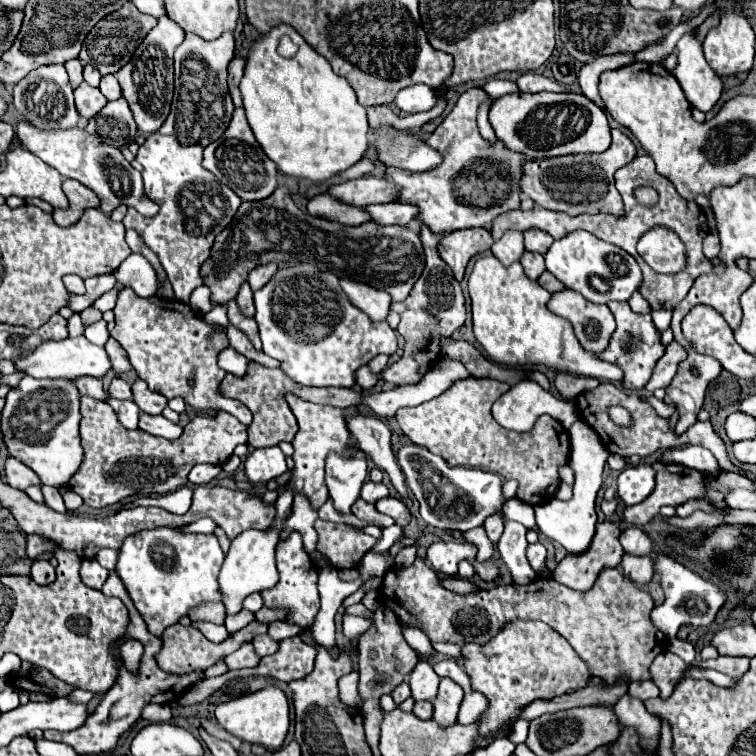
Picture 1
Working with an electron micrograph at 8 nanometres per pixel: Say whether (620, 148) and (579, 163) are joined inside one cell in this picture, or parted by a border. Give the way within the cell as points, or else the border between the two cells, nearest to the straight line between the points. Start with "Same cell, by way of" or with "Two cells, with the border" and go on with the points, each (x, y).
Same cell, by way of (618, 150)

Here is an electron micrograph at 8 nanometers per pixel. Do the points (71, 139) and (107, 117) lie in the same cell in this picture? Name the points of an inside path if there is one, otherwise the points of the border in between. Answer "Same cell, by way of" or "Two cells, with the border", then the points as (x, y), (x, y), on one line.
Two cells, with the border (84, 126), (88, 134), (96, 135), (97, 139), (100, 139), (104, 144), (109, 144), (114, 148), (121, 149)

